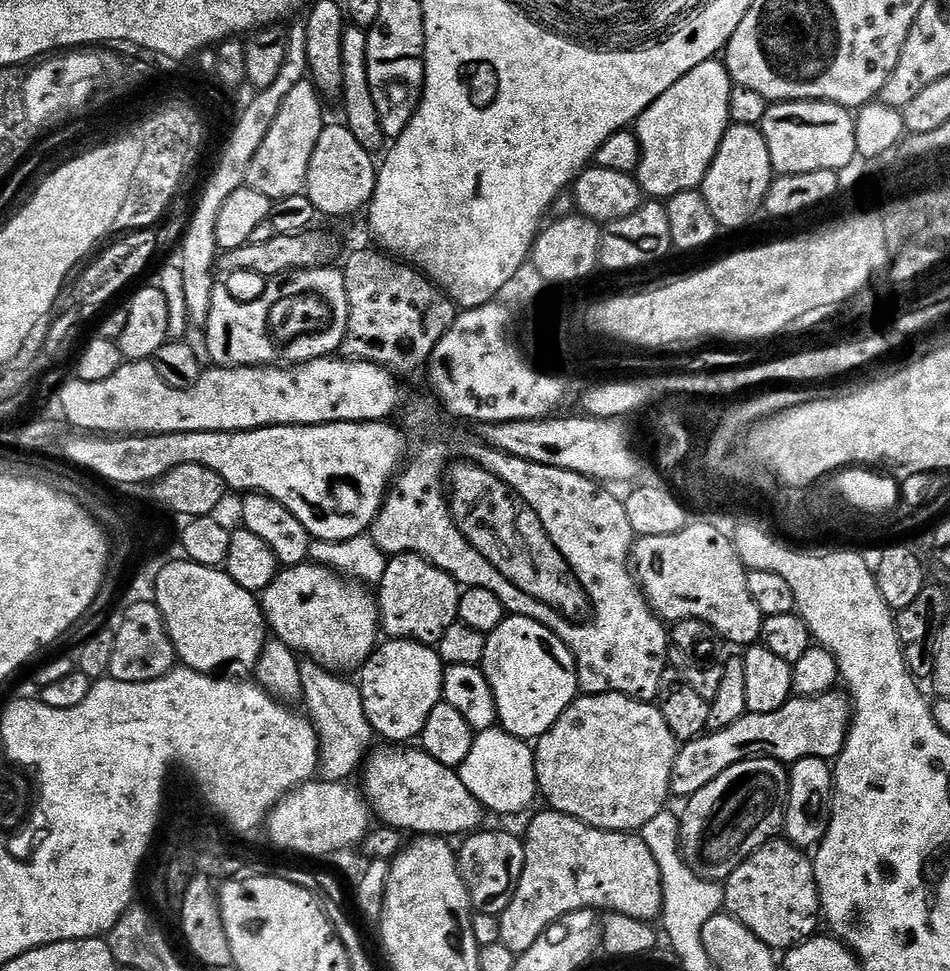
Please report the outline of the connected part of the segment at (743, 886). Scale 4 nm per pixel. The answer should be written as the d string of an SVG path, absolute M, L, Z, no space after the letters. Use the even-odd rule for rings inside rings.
M783 838L772 840L752 852L728 876L728 884L723 885L724 908L738 922L756 935L762 943L773 950L787 950L805 935L804 932L818 916L818 893L816 880L812 874L812 860L795 844L789 844Z

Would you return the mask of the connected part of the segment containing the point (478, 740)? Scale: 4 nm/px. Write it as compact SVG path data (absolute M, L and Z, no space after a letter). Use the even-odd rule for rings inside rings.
M499 726L487 728L485 732L475 733L470 750L458 771L466 790L470 790L470 794L474 794L474 798L478 798L480 805L489 813L497 812L500 816L512 816L515 812L530 807L532 799L537 799L536 754L533 745L529 741L510 735Z

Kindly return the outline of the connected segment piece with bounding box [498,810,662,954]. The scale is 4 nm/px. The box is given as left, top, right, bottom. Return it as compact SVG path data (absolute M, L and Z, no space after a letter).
M543 810L528 824L528 833L523 833L524 842L524 865L520 870L520 877L516 879L516 883L507 897L506 903L503 905L504 913L499 913L500 922L500 943L504 944L514 954L524 952L532 946L532 943L540 937L560 916L565 916L568 912L573 912L579 908L590 908L601 910L615 910L622 915L628 915L630 918L652 922L661 915L662 907L662 890L660 886L660 871L658 870L656 859L652 851L646 846L644 840L631 832L607 832L601 828L591 828L588 824L583 824L578 818L567 816L555 810Z

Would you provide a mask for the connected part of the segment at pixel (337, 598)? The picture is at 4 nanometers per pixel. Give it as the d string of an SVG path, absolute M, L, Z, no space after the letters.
M305 562L285 567L272 579L262 593L262 607L267 627L275 639L291 648L301 657L308 657L328 670L333 668L359 669L377 647L376 634L381 631L377 613L377 601L373 593L367 592L365 585L345 578L341 573L315 562Z

